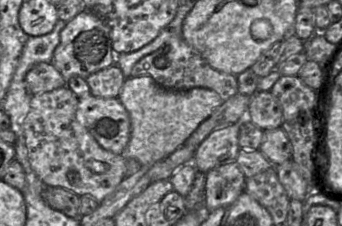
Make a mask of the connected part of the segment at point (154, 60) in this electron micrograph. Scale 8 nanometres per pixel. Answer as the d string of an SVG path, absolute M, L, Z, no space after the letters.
M183 37L171 38L158 50L140 59L132 68L130 77L149 76L160 87L168 90L188 90L196 87L214 90L223 101L238 93L237 76L212 68Z

